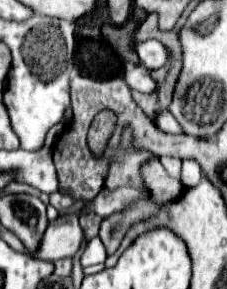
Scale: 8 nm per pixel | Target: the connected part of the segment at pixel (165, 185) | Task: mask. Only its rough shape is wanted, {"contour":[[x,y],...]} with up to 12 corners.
{"contour":[[159,160],[141,165],[153,197],[167,201],[181,185],[171,179]]}

